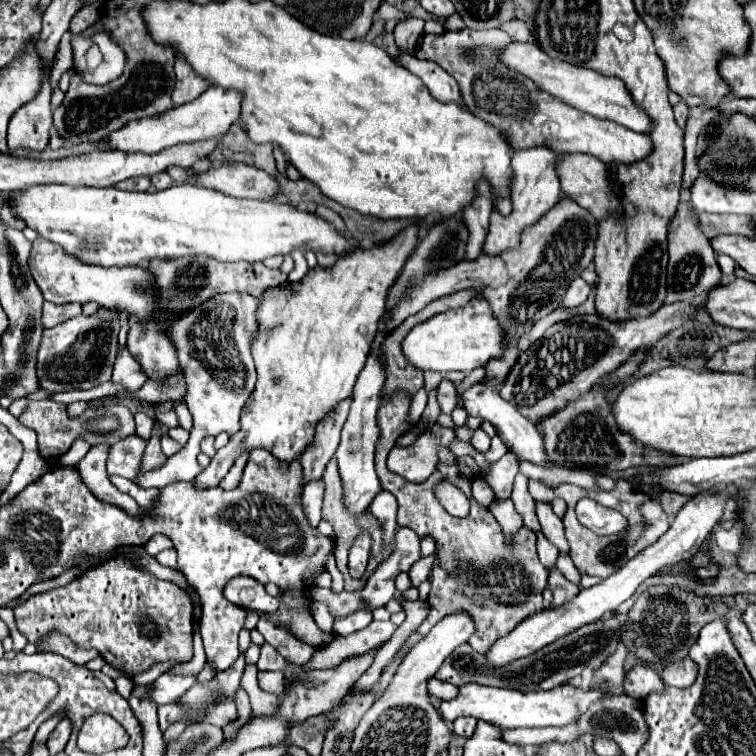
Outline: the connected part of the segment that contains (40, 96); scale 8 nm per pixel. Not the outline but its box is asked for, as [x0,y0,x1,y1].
[8,68,52,152]

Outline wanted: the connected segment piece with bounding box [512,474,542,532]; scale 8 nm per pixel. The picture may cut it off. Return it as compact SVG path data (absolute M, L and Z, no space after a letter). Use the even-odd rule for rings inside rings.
M524 474L516 476L514 490L512 490L512 502L514 502L516 512L522 516L524 526L532 532L540 532L542 528L540 528L540 522L536 516L536 500L528 492L528 478Z

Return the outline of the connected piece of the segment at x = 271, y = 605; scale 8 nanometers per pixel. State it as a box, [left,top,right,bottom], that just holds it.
[224,576,278,612]

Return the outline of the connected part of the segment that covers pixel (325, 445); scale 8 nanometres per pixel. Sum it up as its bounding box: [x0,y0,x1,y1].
[300,396,352,482]

